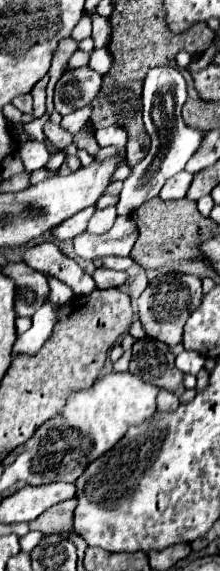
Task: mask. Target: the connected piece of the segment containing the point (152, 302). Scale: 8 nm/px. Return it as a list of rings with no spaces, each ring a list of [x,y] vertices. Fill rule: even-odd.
[[[159,273],[139,297],[139,321],[147,337],[163,341],[169,347],[175,347],[183,337],[183,327],[189,315],[201,303],[201,279],[187,273]]]

